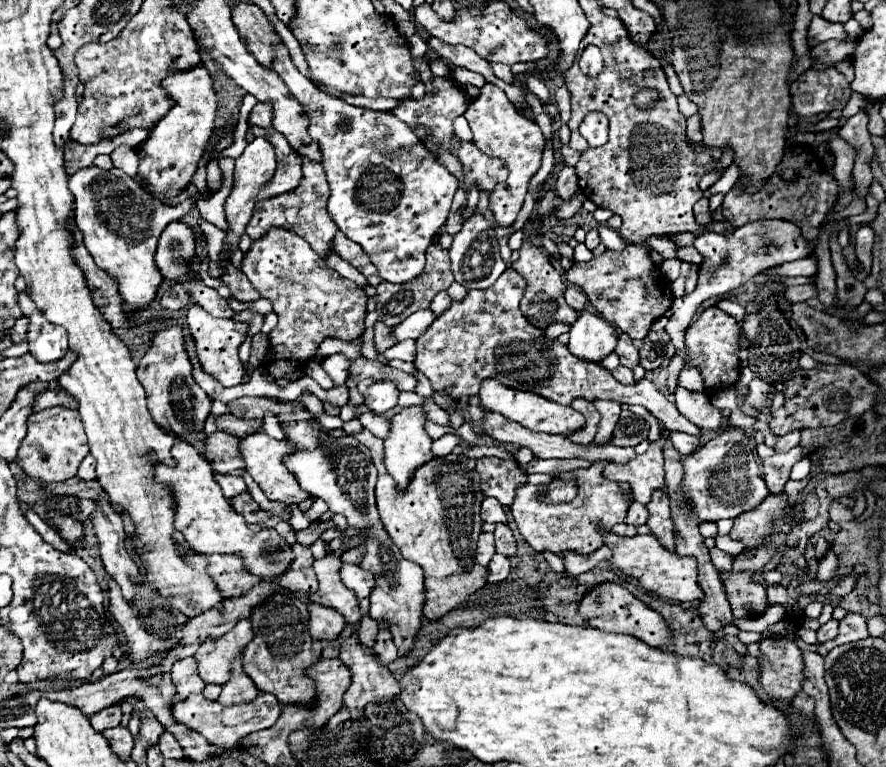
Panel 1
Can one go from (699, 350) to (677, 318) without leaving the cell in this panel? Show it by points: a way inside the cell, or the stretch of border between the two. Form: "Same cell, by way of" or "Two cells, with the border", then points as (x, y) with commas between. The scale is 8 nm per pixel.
Two cells, with the border (693, 321), (690, 327), (686, 329), (686, 347), (690, 352), (690, 363), (700, 368), (705, 386), (710, 391)

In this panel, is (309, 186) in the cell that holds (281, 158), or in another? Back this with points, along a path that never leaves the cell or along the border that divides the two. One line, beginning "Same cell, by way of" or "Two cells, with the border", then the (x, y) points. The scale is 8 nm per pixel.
Two cells, with the border (257, 201), (288, 194), (298, 187), (303, 177), (303, 171), (301, 159), (297, 153)

